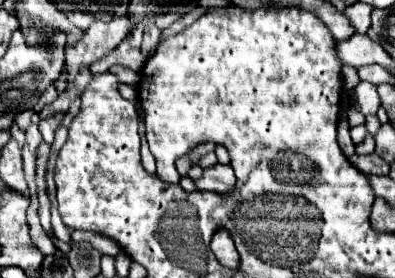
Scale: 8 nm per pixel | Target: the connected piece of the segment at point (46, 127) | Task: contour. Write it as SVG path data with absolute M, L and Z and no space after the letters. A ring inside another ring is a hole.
M52 118L50 122L40 122L40 124L38 124L38 126L40 126L40 132L42 132L44 142L48 142L48 144L52 144L52 142L54 142L54 130L58 128L58 124L60 124L60 122L54 122L54 118Z

